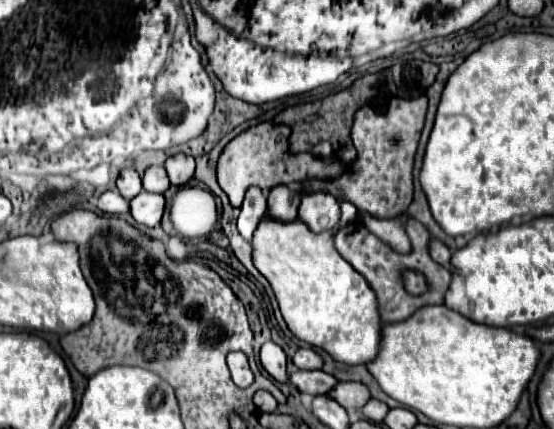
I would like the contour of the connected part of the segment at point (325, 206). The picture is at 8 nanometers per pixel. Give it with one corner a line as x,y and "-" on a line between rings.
314,191
302,197
298,207
298,219
310,227
312,233
324,233
338,225
340,205
332,193

